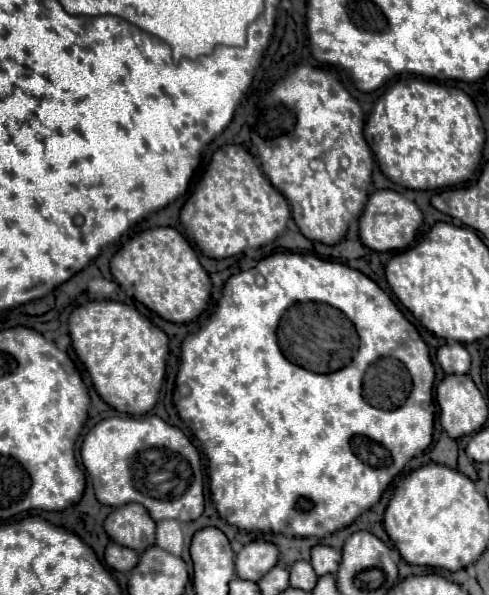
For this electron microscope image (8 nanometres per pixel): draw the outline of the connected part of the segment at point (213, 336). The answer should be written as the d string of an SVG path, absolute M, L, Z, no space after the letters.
M273 253L270 257L259 260L256 267L232 275L222 289L222 299L218 301L218 309L214 311L214 315L208 318L200 331L190 333L182 341L182 355L180 355L180 369L178 369L178 377L176 377L174 405L176 405L182 421L190 427L194 437L198 437L202 443L202 449L208 457L212 499L216 501L218 513L230 525L236 525L242 531L274 531L274 533L284 533L284 535L318 537L320 539L328 533L348 527L358 515L362 515L366 509L370 509L374 503L378 503L382 491L404 469L404 465L412 457L422 453L433 442L434 422L438 414L434 393L435 377L436 371L434 371L434 365L430 360L428 347L422 341L420 333L402 315L402 311L394 305L394 301L370 277L366 277L364 273L360 273L344 263L326 260L316 254Z

